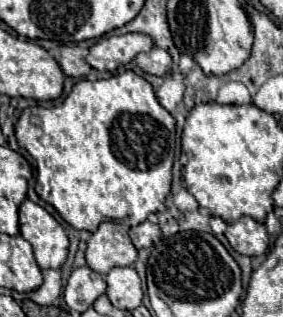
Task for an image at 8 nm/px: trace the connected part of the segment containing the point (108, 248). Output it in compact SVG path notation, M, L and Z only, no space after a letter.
M103 222L87 242L87 266L101 276L115 266L133 266L137 258L137 248L127 234L129 228L125 228L125 236L121 230L123 226L117 222Z

